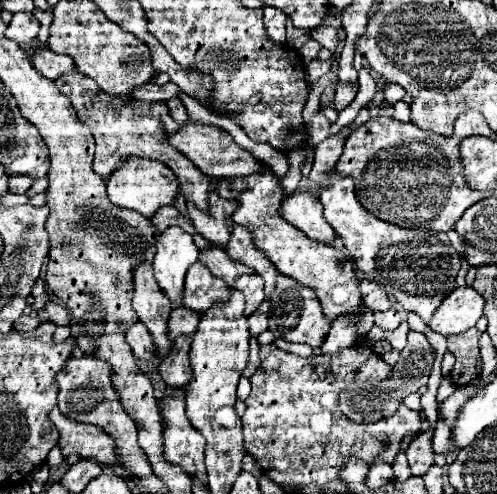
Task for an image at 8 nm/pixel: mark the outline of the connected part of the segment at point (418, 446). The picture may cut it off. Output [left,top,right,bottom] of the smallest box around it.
[406,432,434,476]

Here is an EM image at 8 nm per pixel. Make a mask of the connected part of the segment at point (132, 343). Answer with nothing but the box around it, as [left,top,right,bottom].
[124,322,156,360]

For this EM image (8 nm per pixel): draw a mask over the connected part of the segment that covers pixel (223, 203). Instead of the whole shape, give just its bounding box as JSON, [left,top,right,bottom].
[188,190,236,246]

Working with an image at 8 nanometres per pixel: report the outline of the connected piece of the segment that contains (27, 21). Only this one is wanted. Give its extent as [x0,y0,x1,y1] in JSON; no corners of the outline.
[6,12,40,44]

